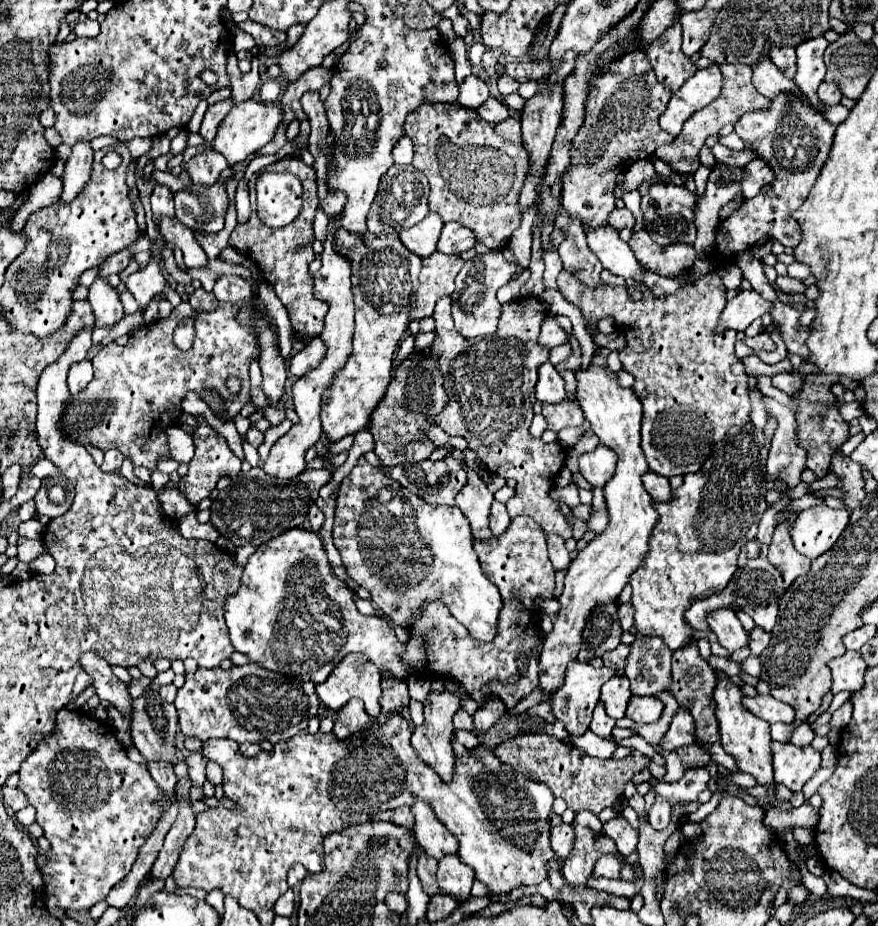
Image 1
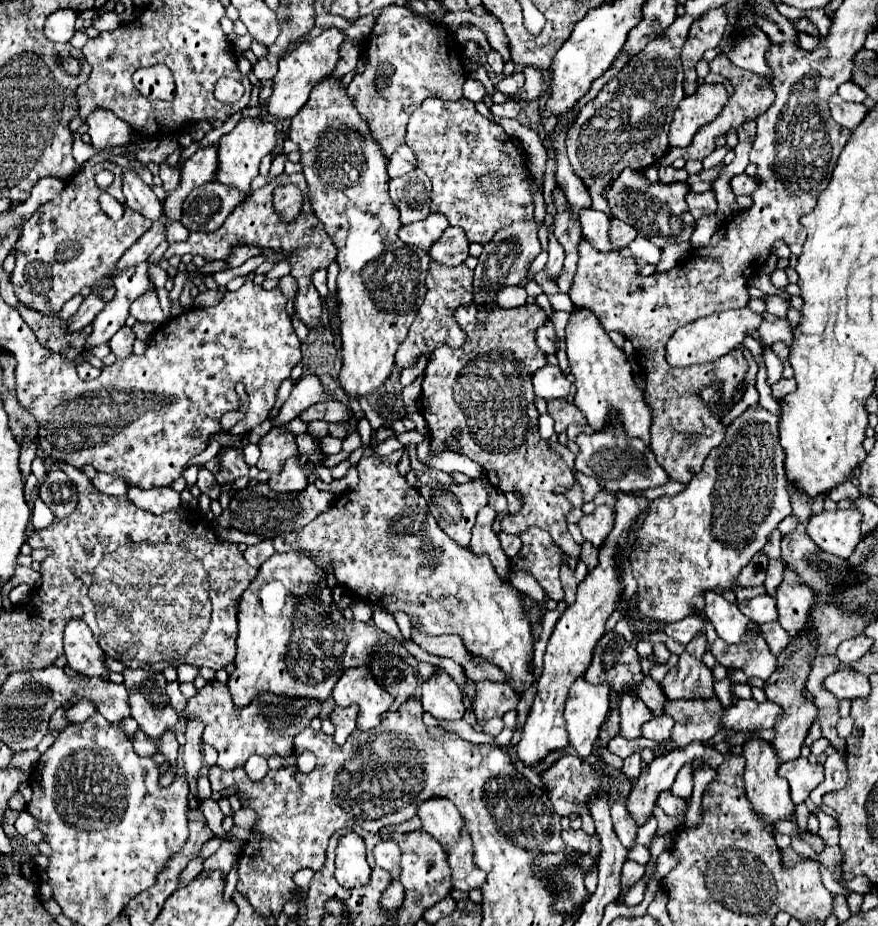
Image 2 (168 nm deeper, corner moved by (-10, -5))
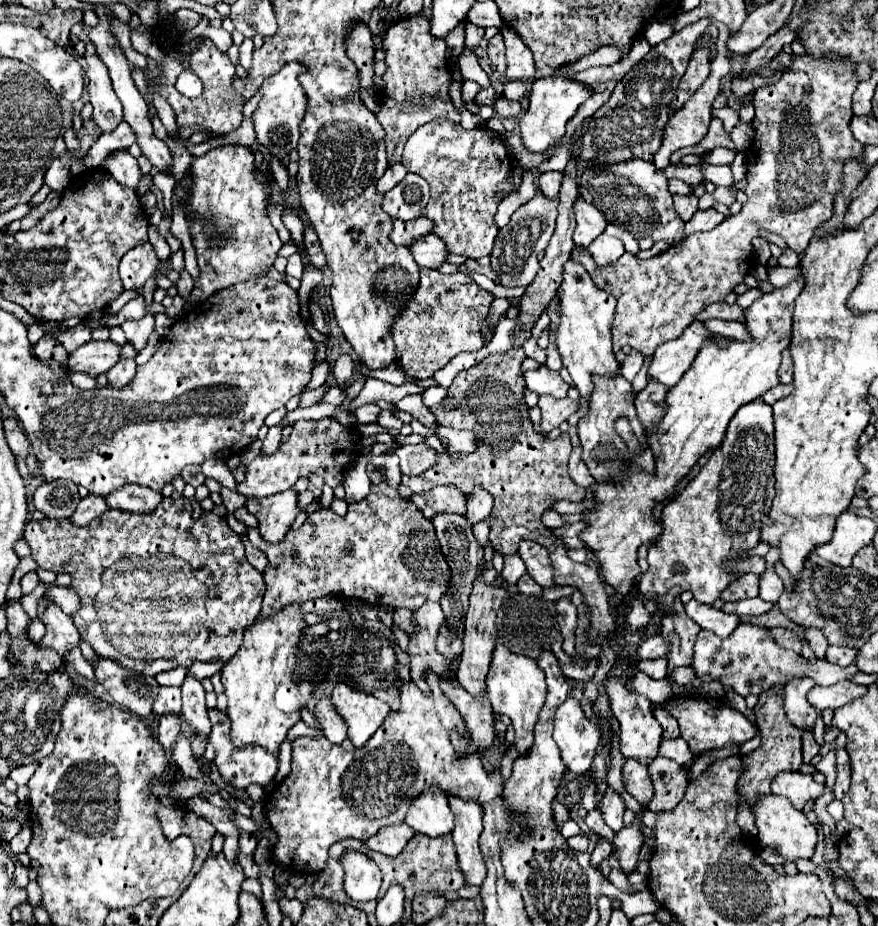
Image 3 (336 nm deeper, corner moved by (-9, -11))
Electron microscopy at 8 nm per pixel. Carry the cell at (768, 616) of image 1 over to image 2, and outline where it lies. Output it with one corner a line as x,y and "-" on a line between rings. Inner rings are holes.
769,594
757,596
757,598
749,600
747,604
739,604
739,608
741,608
741,612
743,612
747,618
751,618
751,620
757,622
757,624
775,622
775,620
779,618
779,614
777,614
777,604
775,604
775,600
773,600

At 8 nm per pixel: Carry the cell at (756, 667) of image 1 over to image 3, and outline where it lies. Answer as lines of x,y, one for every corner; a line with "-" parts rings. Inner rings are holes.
738,624
738,628
728,636
720,638
714,632
700,630
696,642
694,642
694,656
690,668
694,670
696,678
702,682
722,682
724,686
730,686
738,696
746,698
750,694
760,696
766,690
772,690
776,686
786,686
794,678
812,678
820,686
832,686
840,680
852,678
858,668
856,664
850,664
848,668
836,668
834,664
828,664
826,660
806,660
800,654
786,650
774,642
770,636
770,630
758,624

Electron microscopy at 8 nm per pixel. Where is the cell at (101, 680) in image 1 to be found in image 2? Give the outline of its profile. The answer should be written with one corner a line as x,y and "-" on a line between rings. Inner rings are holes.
73,620
65,626
65,658
69,666
85,676
101,678
107,682
109,668
105,664
105,652
99,648
89,626
83,620

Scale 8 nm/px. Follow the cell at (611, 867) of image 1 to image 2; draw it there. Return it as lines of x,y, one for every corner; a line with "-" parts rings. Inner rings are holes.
635,846
633,850
627,852
627,860
635,860
641,866
645,866
649,862
649,858
651,858
651,854
649,854
647,846

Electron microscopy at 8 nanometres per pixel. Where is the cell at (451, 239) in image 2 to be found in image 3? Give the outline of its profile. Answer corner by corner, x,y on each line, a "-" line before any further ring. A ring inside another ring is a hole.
432,234
416,238
410,244
410,252
412,252
416,264
422,268
440,268
446,260
446,254
448,254
444,248
444,242

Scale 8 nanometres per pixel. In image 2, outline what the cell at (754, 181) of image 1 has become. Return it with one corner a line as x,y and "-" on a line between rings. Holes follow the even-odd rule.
745,172
731,178
731,188
733,188
733,192
735,192
737,196
739,196
739,194
751,196
751,194
757,190
757,186
761,186
761,182
757,182
755,176
749,176
749,174
745,174

